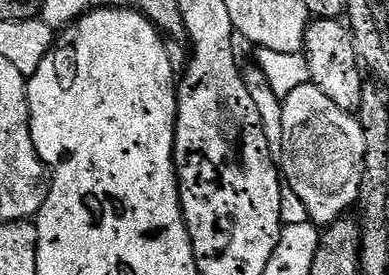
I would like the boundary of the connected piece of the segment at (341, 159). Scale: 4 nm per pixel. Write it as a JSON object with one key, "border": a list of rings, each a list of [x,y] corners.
{"border":[[[313,85],[296,88],[289,96],[282,99],[283,111],[279,114],[279,146],[277,142],[277,162],[281,167],[281,178],[286,189],[295,193],[297,201],[303,205],[308,219],[319,228],[326,228],[338,218],[344,217],[347,210],[359,201],[361,188],[361,172],[365,164],[365,132],[361,128],[358,117],[347,110],[342,110],[340,103],[334,98],[325,96],[321,88]]]}

